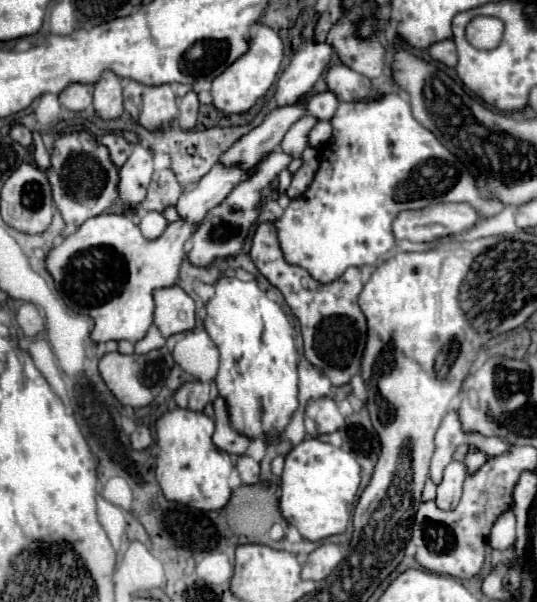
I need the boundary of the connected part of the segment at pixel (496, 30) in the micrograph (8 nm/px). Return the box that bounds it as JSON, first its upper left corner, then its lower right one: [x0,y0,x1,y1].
[466,16,504,50]

